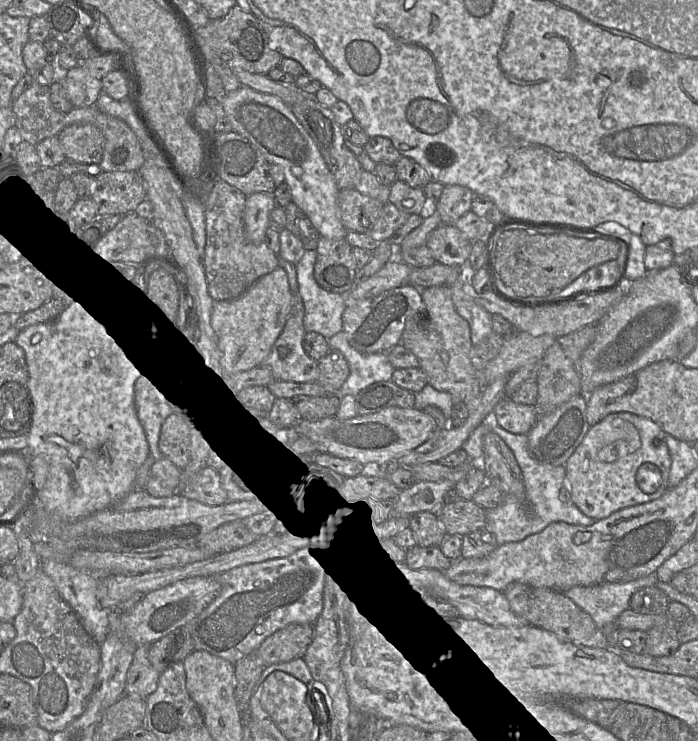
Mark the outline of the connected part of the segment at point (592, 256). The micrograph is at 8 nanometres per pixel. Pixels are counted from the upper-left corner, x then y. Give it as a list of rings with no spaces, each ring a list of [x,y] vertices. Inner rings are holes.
[[[511,224],[500,229],[491,254],[499,289],[515,299],[529,302],[579,291],[596,292],[615,285],[625,269],[627,244],[610,235],[579,236],[570,226],[536,228]]]

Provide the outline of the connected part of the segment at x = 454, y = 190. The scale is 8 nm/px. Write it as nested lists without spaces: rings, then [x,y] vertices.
[[[447,185],[444,187],[439,200],[431,209],[436,210],[442,224],[454,224],[460,217],[471,210],[475,194],[467,187]]]

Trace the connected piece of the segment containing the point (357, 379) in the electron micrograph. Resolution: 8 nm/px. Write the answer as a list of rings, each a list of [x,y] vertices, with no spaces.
[[[343,331],[328,339],[331,349],[339,350],[346,358],[350,373],[338,394],[356,396],[368,386],[392,379],[395,368],[391,365],[387,352],[362,353],[354,349]]]

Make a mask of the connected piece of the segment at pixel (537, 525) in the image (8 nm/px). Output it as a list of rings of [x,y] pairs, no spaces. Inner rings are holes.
[[[492,419],[485,421],[470,434],[461,447],[472,465],[480,465],[483,458],[483,437],[487,432],[497,434],[513,453],[521,470],[526,493],[526,505],[519,503],[512,495],[504,495],[499,506],[486,510],[485,529],[493,535],[497,545],[522,541],[554,522],[581,526],[590,526],[596,522],[584,515],[569,499],[564,466],[545,464],[532,458],[528,450],[528,436],[525,434],[510,433],[500,428]]]

